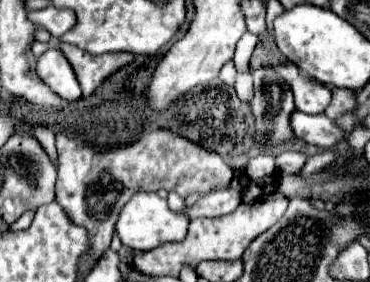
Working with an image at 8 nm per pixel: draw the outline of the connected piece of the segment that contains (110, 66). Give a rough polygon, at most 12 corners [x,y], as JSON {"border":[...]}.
{"border":[[55,43],[73,65],[89,97],[115,71],[133,63],[131,53],[93,55]]}

